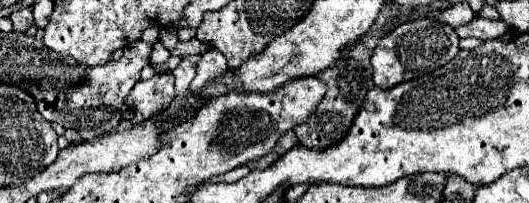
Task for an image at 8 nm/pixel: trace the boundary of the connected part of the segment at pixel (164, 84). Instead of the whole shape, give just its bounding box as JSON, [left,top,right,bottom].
[123,73,175,123]

